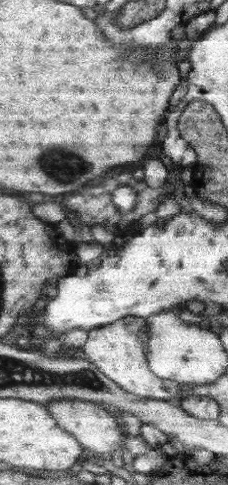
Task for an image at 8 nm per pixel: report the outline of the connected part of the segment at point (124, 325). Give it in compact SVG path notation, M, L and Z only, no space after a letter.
M129 315L119 319L117 323L93 328L89 331L89 339L84 344L84 352L88 359L117 384L136 396L147 399L175 401L185 386L176 380L165 379L155 374L147 356L147 343L151 342L151 328L148 319L142 316Z

